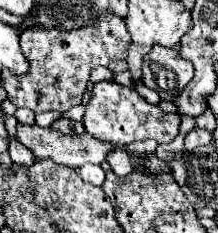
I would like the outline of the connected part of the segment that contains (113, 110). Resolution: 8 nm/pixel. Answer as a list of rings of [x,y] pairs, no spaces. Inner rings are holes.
[[[103,80],[93,86],[93,96],[87,102],[83,124],[85,124],[85,132],[89,132],[93,138],[111,142],[115,146],[127,146],[131,142],[145,140],[145,138],[157,140],[159,144],[167,144],[173,142],[173,138],[179,134],[181,118],[177,114],[163,112],[159,106],[149,104],[129,86]]]

